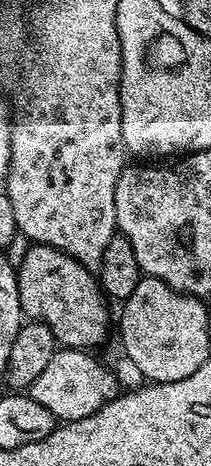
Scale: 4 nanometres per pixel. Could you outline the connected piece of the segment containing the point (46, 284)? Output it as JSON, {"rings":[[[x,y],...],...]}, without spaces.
{"rings":[[[33,244],[23,258],[22,264],[17,267],[17,285],[19,286],[19,300],[22,313],[30,321],[45,324],[55,334],[61,348],[80,348],[93,350],[93,347],[104,342],[111,324],[109,302],[101,291],[94,273],[82,266],[77,259],[71,258],[54,247],[46,244]]]}

